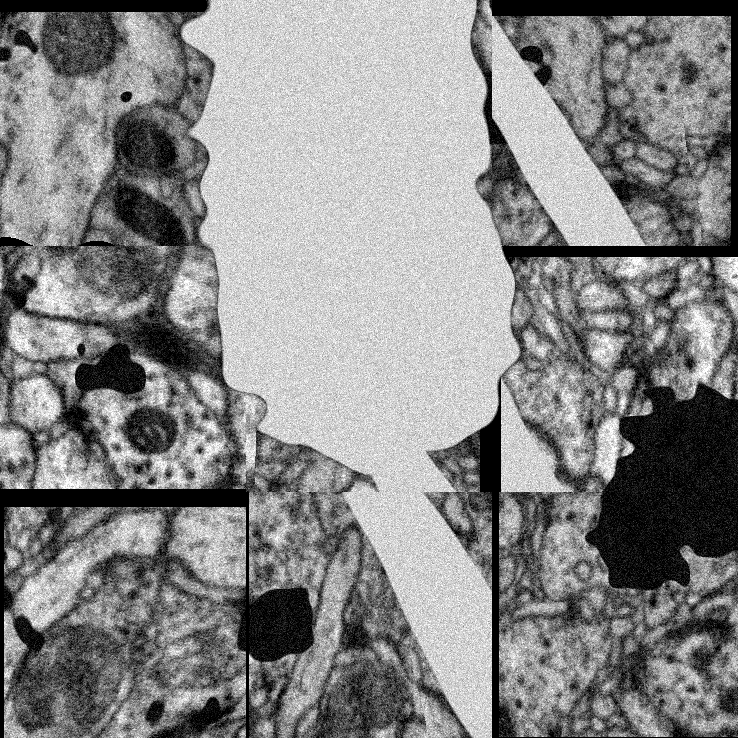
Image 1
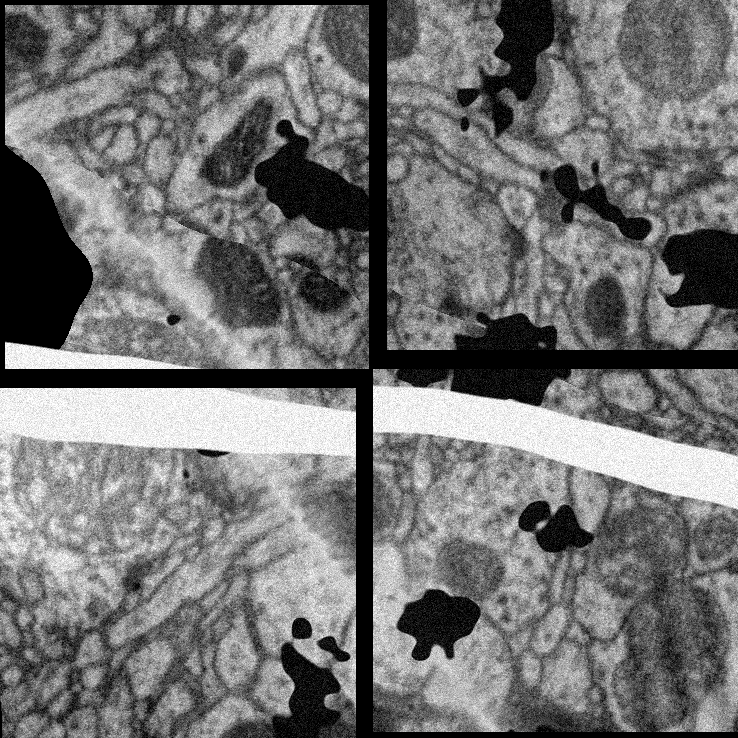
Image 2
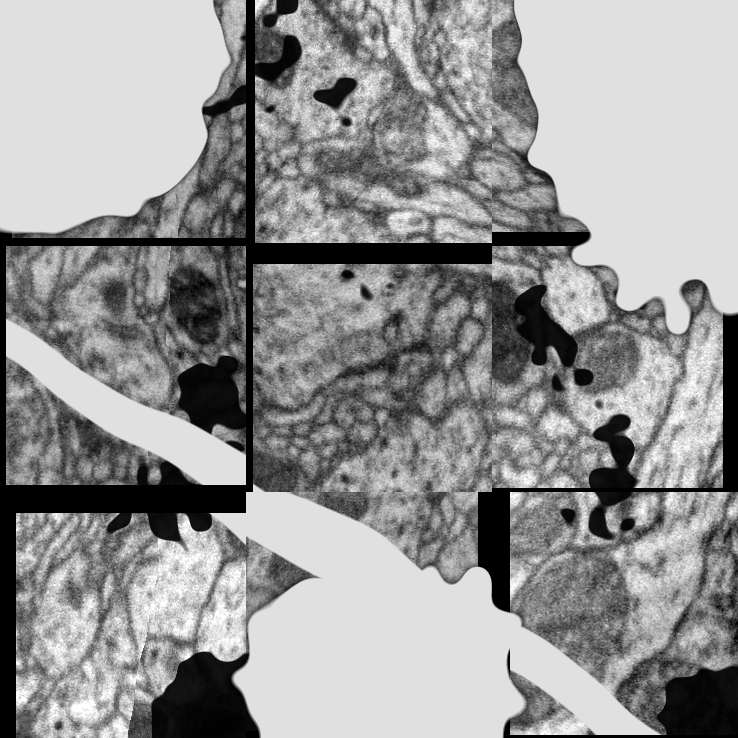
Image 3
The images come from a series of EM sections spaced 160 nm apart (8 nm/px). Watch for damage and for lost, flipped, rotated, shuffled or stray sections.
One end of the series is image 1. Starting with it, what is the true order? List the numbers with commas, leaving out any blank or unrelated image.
1, 2, 3

